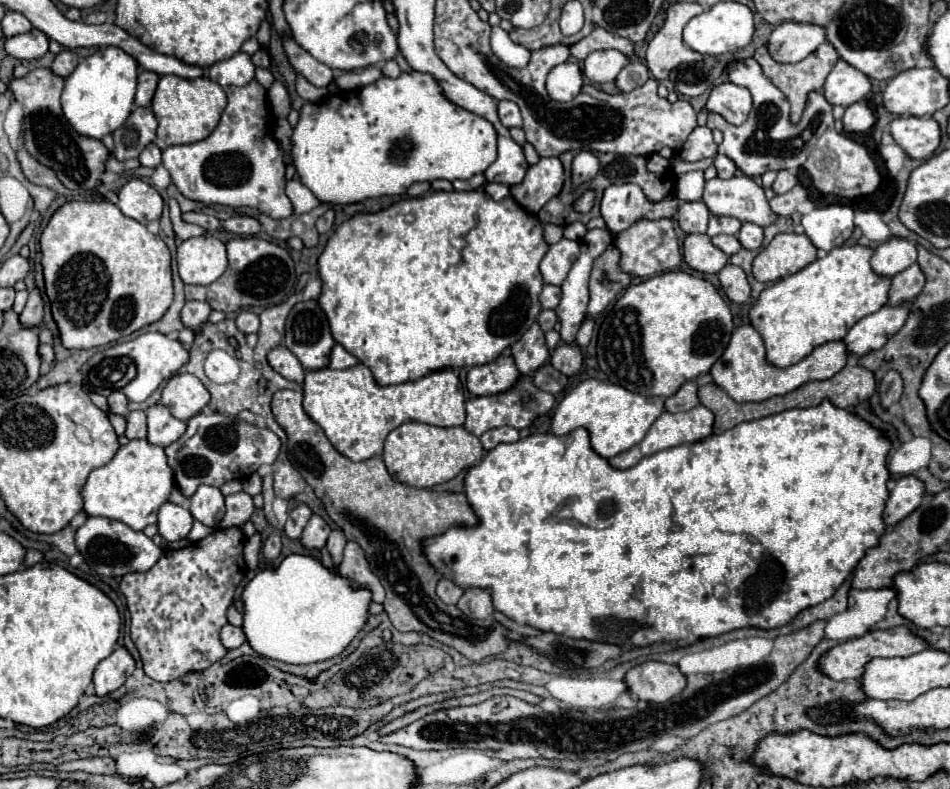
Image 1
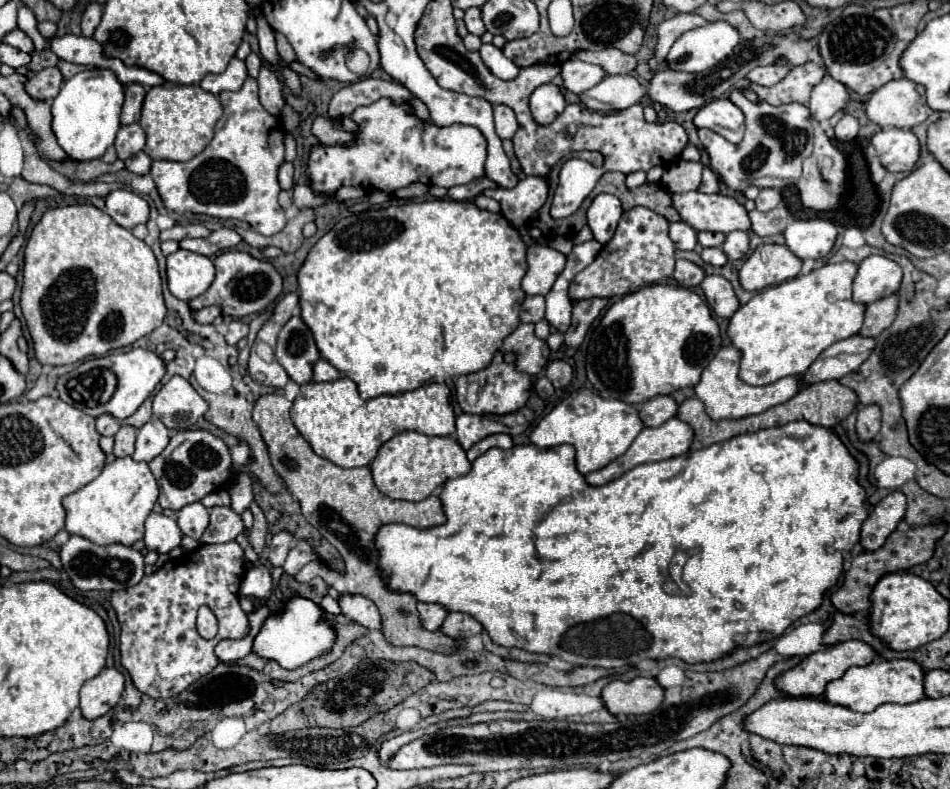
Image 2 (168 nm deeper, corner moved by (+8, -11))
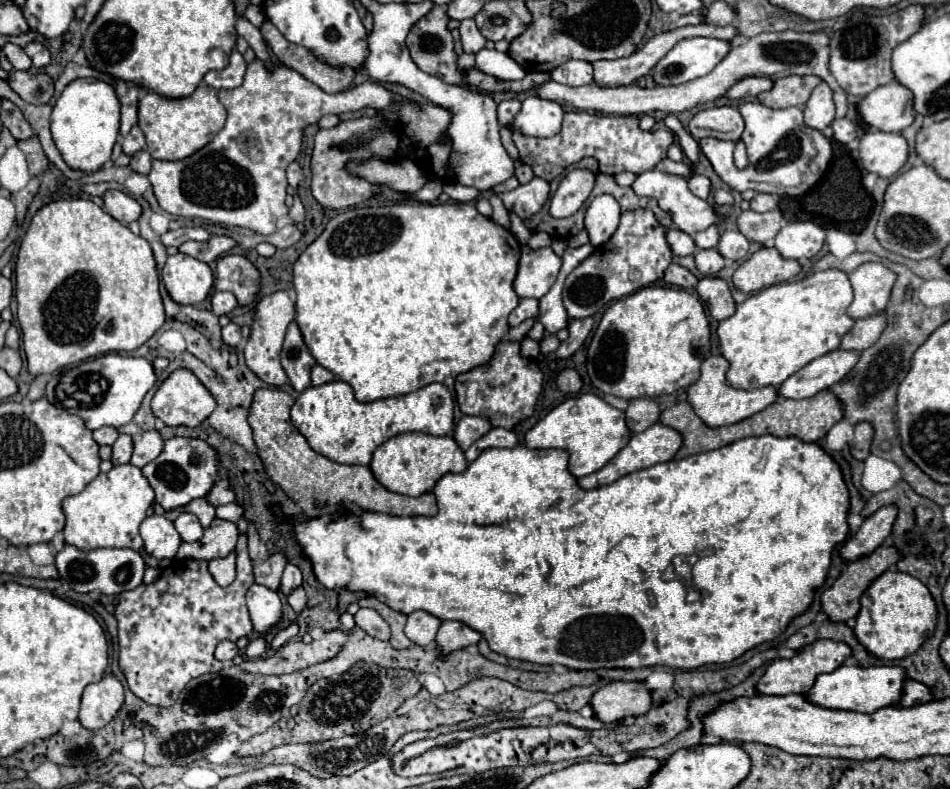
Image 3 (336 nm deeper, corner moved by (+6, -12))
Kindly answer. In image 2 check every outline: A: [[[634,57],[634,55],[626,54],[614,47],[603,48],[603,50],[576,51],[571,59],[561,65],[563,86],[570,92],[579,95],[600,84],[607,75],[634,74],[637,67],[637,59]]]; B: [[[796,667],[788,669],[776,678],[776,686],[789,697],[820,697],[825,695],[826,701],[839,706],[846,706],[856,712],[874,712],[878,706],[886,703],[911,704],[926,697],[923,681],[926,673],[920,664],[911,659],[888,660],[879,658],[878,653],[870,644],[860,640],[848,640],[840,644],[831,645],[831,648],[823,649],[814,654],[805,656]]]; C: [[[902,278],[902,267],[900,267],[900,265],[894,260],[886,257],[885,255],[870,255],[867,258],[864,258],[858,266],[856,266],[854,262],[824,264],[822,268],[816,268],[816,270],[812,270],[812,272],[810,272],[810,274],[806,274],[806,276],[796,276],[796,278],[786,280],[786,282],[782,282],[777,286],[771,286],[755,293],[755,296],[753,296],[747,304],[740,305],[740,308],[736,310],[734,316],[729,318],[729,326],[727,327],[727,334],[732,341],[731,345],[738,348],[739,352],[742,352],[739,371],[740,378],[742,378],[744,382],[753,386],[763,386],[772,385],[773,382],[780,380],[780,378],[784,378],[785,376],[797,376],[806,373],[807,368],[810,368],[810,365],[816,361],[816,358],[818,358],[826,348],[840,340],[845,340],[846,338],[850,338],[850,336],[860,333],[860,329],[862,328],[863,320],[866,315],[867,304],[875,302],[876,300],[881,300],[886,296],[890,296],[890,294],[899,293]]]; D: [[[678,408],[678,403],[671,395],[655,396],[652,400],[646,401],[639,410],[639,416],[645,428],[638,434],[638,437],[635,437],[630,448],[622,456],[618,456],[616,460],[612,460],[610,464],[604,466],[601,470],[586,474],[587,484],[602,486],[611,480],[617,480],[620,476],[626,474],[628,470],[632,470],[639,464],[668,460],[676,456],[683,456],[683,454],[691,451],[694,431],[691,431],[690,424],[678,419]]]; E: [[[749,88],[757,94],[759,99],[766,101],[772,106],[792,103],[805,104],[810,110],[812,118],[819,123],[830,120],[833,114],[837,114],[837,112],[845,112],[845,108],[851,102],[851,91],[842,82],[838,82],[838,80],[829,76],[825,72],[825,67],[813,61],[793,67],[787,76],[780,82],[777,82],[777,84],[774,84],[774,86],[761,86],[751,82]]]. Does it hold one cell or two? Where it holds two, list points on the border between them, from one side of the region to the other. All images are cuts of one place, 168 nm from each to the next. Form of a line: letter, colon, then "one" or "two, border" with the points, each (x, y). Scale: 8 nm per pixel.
A: two, border (572, 58), (596, 63), (607, 74)
B: two, border (878, 658), (865, 665), (850, 667), (840, 677), (834, 679), (825, 687), (825, 694)
C: two, border (858, 266), (852, 282), (852, 297), (866, 305)
D: two, border (676, 417), (670, 417), (657, 426), (645, 427)
E: two, border (826, 72), (811, 89), (808, 105)

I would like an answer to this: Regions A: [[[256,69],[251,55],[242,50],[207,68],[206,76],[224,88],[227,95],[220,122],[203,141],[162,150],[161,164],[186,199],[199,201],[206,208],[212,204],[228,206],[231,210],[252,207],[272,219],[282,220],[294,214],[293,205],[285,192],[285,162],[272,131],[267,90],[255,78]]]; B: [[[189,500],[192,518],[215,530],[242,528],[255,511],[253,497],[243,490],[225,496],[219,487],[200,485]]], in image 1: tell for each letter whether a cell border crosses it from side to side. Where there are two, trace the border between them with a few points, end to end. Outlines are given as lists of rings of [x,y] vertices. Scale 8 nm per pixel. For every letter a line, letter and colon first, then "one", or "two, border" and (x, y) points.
A: two, border (255, 78), (252, 78), (243, 85), (229, 84), (224, 88)
B: two, border (225, 496), (224, 512), (219, 520), (219, 527)

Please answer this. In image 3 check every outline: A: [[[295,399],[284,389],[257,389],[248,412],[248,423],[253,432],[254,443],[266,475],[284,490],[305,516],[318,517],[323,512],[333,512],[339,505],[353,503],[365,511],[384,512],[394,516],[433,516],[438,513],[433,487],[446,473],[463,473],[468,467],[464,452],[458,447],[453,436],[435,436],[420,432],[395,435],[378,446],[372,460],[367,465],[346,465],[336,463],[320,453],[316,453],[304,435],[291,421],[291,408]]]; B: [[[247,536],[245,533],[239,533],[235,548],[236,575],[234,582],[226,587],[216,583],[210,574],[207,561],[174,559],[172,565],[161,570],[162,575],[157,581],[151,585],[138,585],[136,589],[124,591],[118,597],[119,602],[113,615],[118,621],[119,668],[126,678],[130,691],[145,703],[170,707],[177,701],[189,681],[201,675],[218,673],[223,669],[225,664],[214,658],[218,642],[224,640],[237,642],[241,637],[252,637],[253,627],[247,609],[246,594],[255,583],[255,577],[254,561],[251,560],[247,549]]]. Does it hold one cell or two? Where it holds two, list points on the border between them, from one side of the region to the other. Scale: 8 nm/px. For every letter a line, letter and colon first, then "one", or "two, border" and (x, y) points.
A: two, border (369, 466), (371, 473), (386, 488), (394, 492), (417, 496), (428, 490), (432, 491)
B: one

